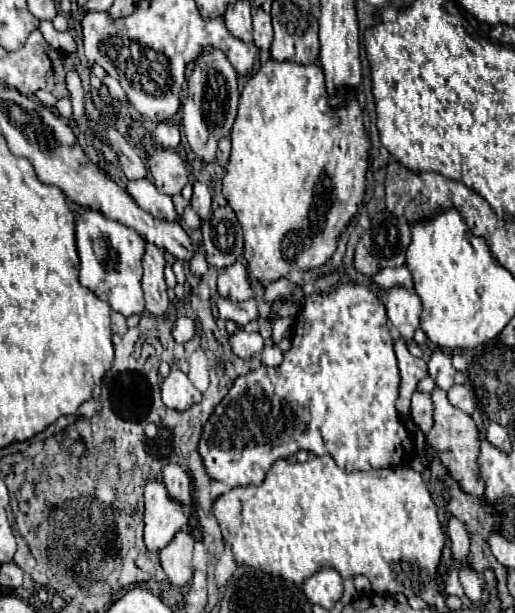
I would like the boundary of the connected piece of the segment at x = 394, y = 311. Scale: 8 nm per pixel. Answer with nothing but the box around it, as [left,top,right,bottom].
[386,287,420,341]

